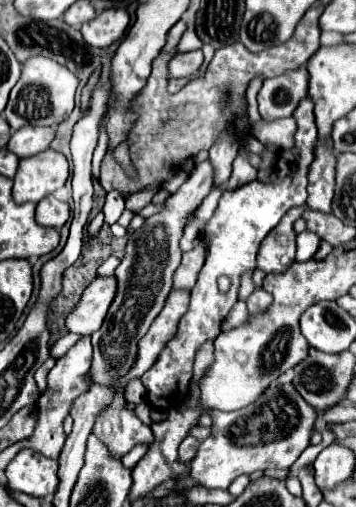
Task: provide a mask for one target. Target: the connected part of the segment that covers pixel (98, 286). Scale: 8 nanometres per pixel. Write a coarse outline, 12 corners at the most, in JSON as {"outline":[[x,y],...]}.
{"outline":[[96,277],[66,315],[66,329],[90,337],[114,297],[114,277]]}

